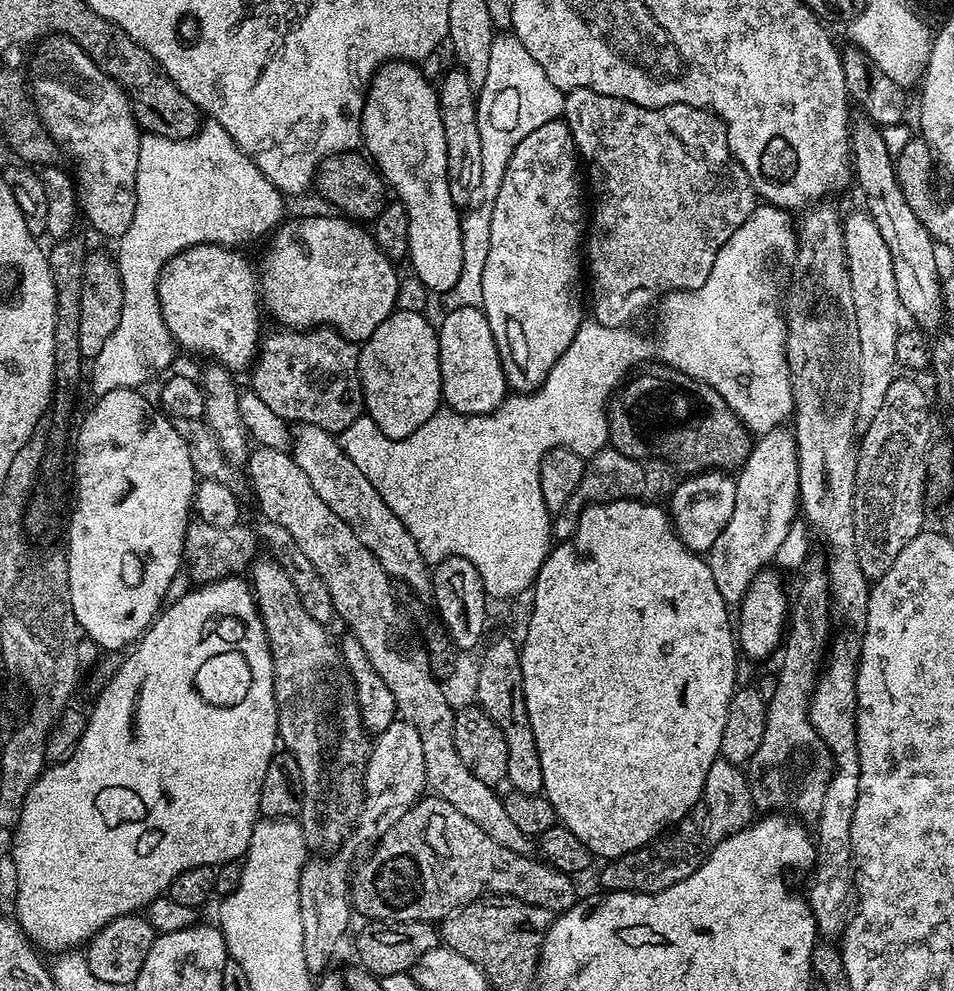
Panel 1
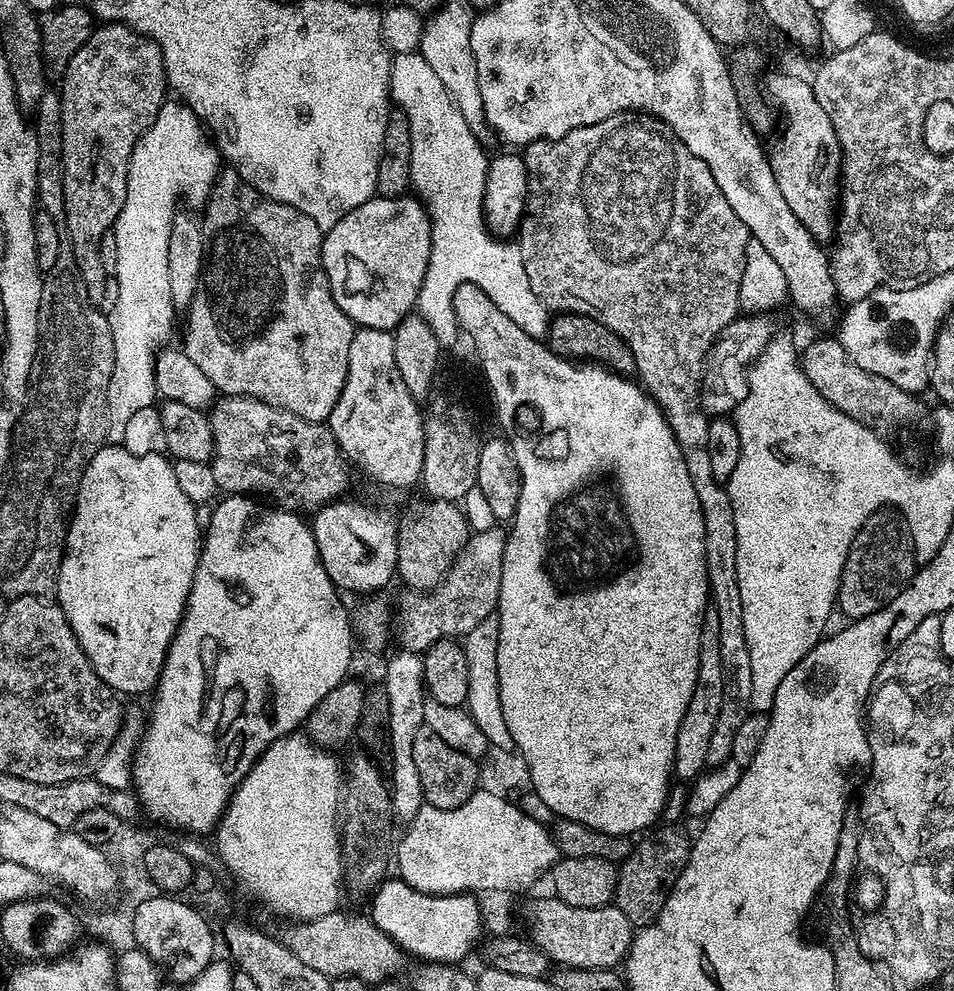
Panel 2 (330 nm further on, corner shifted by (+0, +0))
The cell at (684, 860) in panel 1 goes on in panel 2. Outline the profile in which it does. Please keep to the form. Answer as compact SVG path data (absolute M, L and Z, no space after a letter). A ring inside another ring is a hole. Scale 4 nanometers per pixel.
M659 828L649 831L643 837L645 840L637 843L632 853L618 865L614 904L634 926L651 924L655 920L670 890L674 890L682 870L688 865L688 855L692 852L690 836L686 833L676 828Z

